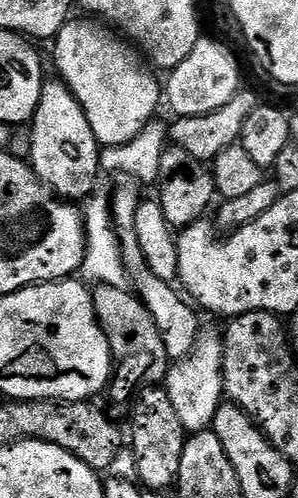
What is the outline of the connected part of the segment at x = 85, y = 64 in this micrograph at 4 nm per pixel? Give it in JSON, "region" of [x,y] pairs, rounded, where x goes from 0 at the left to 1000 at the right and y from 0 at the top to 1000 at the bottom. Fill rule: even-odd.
{"region":[[[305,36],[279,38],[292,40],[228,40],[185,72],[195,151],[285,221],[285,237],[299,237],[299,253],[336,291],[430,289],[530,227],[520,223],[534,201],[540,209],[537,163],[530,169],[466,131],[470,114],[369,54]]]}

